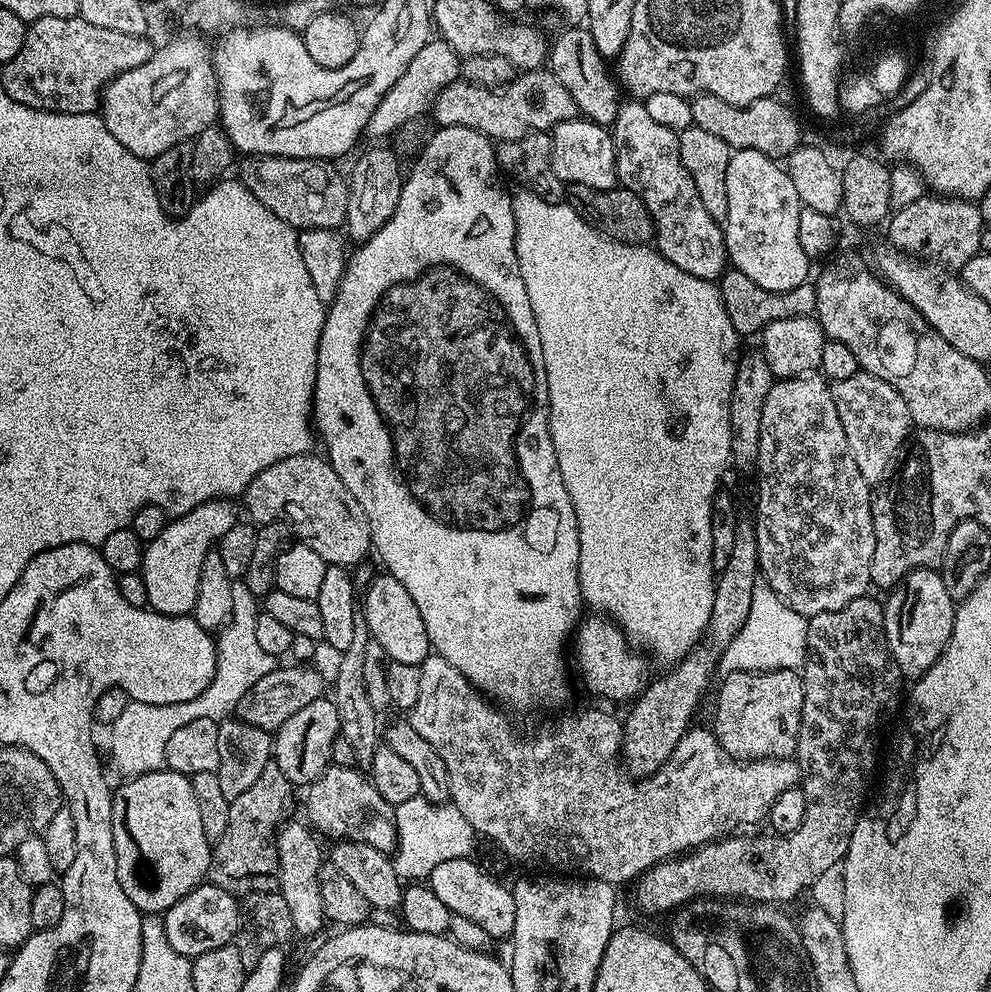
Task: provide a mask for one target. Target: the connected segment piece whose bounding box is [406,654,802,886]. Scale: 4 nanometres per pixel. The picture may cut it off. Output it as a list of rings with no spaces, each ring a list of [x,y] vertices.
[[[429,654],[419,666],[418,702],[414,702],[414,706],[407,709],[408,724],[414,726],[414,730],[418,730],[418,734],[422,734],[422,738],[426,738],[426,742],[430,742],[430,746],[434,746],[434,750],[438,750],[438,758],[442,758],[450,778],[448,794],[451,803],[455,804],[458,810],[462,810],[466,822],[470,822],[470,826],[481,837],[489,836],[490,839],[496,840],[497,846],[506,855],[513,856],[520,864],[533,864],[536,868],[548,867],[544,869],[555,870],[560,874],[571,873],[568,872],[571,868],[577,868],[580,871],[577,873],[596,876],[610,885],[621,886],[620,884],[626,883],[627,880],[632,882],[643,876],[649,868],[660,863],[661,860],[675,857],[685,850],[699,848],[701,844],[715,841],[717,838],[739,829],[736,828],[739,824],[756,824],[759,820],[761,823],[778,797],[786,790],[797,787],[802,780],[800,766],[795,759],[775,756],[765,760],[736,760],[722,750],[722,746],[716,740],[716,733],[711,727],[696,728],[697,726],[692,726],[676,743],[676,748],[670,754],[670,758],[659,770],[652,776],[645,776],[634,782],[633,777],[629,776],[622,767],[622,720],[619,715],[611,716],[610,713],[603,712],[600,708],[588,708],[585,712],[576,712],[573,716],[566,717],[553,732],[544,732],[541,736],[523,736],[522,733],[516,732],[515,726],[499,712],[501,709],[484,693],[477,690],[457,668],[450,666],[450,662],[446,662],[446,658]]]

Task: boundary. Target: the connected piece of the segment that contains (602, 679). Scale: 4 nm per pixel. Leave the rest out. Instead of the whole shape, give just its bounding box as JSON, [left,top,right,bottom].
[574,614,649,700]

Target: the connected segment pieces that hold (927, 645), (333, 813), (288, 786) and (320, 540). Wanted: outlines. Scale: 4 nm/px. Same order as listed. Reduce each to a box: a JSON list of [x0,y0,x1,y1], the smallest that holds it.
[[883,568,957,682],[307,764,396,853],[207,762,294,898],[242,454,372,566]]

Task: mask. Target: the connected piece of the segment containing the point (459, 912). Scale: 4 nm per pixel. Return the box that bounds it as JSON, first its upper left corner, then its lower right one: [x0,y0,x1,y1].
[426,858,514,941]

